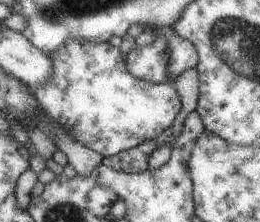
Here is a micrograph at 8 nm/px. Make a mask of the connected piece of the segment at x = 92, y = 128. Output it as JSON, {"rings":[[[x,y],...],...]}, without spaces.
{"rings":[[[65,38],[60,50],[51,57],[56,64],[53,80],[34,89],[42,110],[53,116],[76,140],[86,143],[92,150],[102,153],[105,157],[155,140],[174,126],[176,118],[184,108],[184,100],[177,86],[170,83],[156,84],[134,76],[122,49],[113,46],[111,42]]]}

